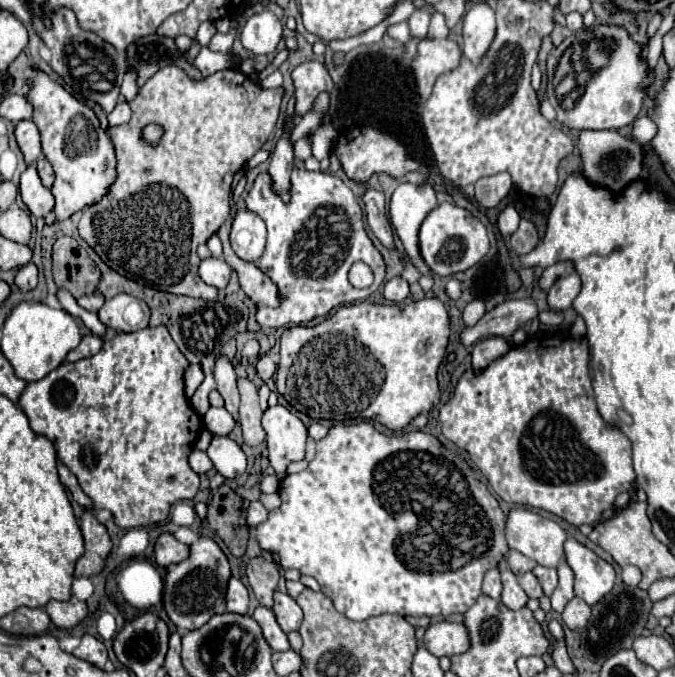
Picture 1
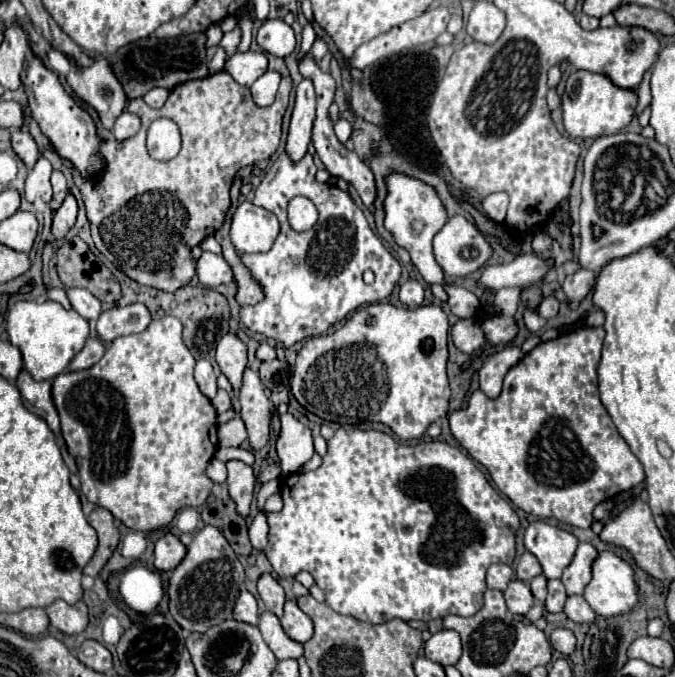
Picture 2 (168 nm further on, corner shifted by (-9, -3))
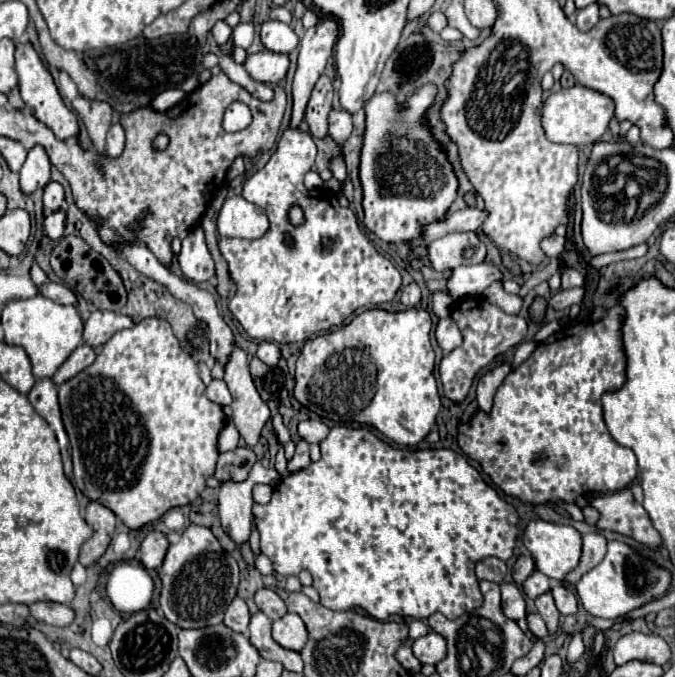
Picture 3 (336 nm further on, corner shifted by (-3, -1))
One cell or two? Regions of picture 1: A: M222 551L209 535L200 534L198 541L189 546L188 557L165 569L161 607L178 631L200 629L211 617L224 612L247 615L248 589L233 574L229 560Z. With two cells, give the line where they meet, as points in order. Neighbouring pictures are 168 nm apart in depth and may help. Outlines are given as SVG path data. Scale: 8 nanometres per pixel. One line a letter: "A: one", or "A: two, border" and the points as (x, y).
A: two, border (233, 574), (227, 582), (225, 593), (227, 611)

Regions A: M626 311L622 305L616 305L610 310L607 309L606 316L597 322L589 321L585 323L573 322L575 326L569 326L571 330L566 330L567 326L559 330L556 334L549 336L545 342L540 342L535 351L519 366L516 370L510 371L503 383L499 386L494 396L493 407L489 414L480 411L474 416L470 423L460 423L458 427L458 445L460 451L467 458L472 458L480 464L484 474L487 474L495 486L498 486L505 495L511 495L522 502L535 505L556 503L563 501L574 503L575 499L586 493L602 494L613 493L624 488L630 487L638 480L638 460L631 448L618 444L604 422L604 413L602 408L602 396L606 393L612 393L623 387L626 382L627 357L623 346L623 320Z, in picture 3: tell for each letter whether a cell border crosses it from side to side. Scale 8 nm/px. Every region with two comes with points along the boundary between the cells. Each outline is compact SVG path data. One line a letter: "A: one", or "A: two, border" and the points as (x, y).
A: one

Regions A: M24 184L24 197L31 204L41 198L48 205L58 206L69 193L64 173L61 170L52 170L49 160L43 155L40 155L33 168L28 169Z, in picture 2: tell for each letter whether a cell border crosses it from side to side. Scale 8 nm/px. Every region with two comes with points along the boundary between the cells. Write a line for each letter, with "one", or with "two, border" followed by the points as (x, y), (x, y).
A: two, border (52, 170), (49, 180), (53, 203)

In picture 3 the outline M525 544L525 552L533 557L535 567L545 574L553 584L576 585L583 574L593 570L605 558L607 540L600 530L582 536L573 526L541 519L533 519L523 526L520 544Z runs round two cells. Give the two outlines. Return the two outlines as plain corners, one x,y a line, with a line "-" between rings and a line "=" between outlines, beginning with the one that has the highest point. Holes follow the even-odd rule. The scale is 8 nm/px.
533,519
523,526
520,534
520,544
525,544
525,552
533,557
535,567
545,574
553,584
564,584
564,578
575,570
582,556
582,534
569,524
559,524
541,519
=
600,530
585,534
582,540
582,556
579,564
564,578
564,584
567,586
575,586
583,574
593,570
605,558
608,542

